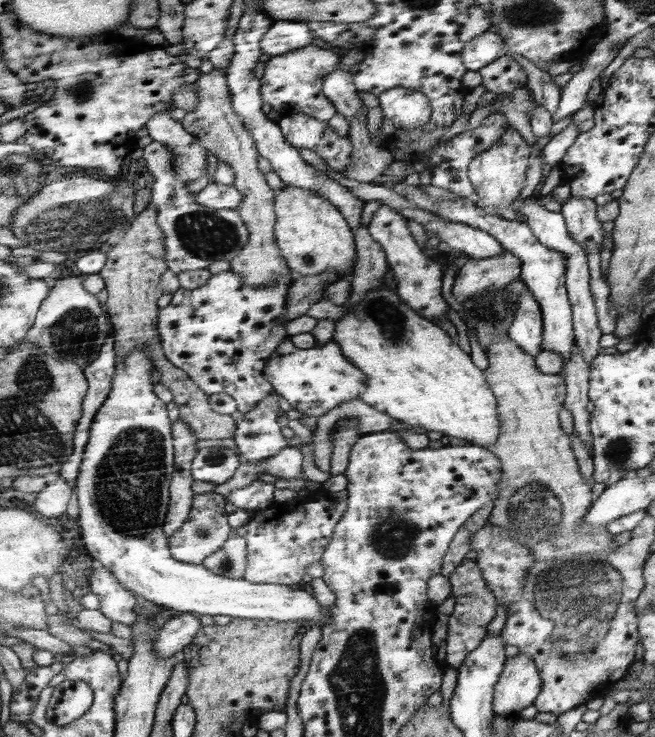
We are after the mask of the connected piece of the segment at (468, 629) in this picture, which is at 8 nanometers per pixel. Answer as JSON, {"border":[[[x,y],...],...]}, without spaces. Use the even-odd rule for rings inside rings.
{"border":[[[464,559],[450,574],[449,582],[454,595],[454,612],[448,618],[448,636],[446,637],[447,666],[458,668],[466,658],[481,646],[486,638],[486,629],[496,617],[497,598],[490,592],[485,576],[478,568],[476,560]]]}

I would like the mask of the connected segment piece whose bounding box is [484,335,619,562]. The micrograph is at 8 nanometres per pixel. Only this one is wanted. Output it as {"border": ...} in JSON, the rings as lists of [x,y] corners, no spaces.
{"border":[[[509,335],[505,336],[503,340],[498,343],[494,343],[489,346],[486,350],[487,358],[489,359],[489,365],[486,371],[484,371],[486,381],[492,386],[493,393],[497,397],[497,411],[500,413],[501,421],[501,432],[498,438],[495,440],[494,444],[489,444],[484,446],[493,452],[500,460],[502,467],[502,476],[498,485],[498,490],[500,494],[498,498],[493,502],[493,509],[490,511],[490,516],[487,518],[489,524],[494,526],[501,526],[503,530],[508,530],[510,535],[514,538],[520,540],[522,544],[526,545],[533,558],[536,561],[578,561],[586,554],[606,554],[607,552],[613,552],[619,545],[614,542],[614,534],[609,531],[606,527],[594,527],[591,531],[585,531],[583,529],[583,524],[585,524],[585,516],[589,513],[589,509],[593,506],[595,501],[594,496],[591,491],[590,484],[585,480],[585,477],[581,475],[580,465],[577,463],[577,457],[573,452],[572,442],[570,440],[570,435],[566,434],[562,430],[562,425],[559,421],[560,409],[565,404],[565,398],[568,394],[568,387],[562,378],[558,378],[549,373],[542,373],[541,370],[536,365],[536,358],[530,356],[529,353],[525,352],[524,348],[521,348],[520,344],[509,338]]]}

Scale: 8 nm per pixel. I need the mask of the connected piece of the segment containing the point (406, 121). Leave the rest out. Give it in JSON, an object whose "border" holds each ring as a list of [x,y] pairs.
{"border":[[[398,87],[380,93],[378,100],[380,101],[378,104],[382,109],[384,118],[394,121],[394,125],[398,126],[398,129],[406,129],[406,131],[420,129],[424,125],[429,124],[429,121],[432,119],[432,106],[422,92]]]}

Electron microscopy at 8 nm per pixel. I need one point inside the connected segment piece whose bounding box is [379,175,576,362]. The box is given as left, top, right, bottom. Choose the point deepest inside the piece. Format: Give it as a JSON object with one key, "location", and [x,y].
{"location":[543,269]}

